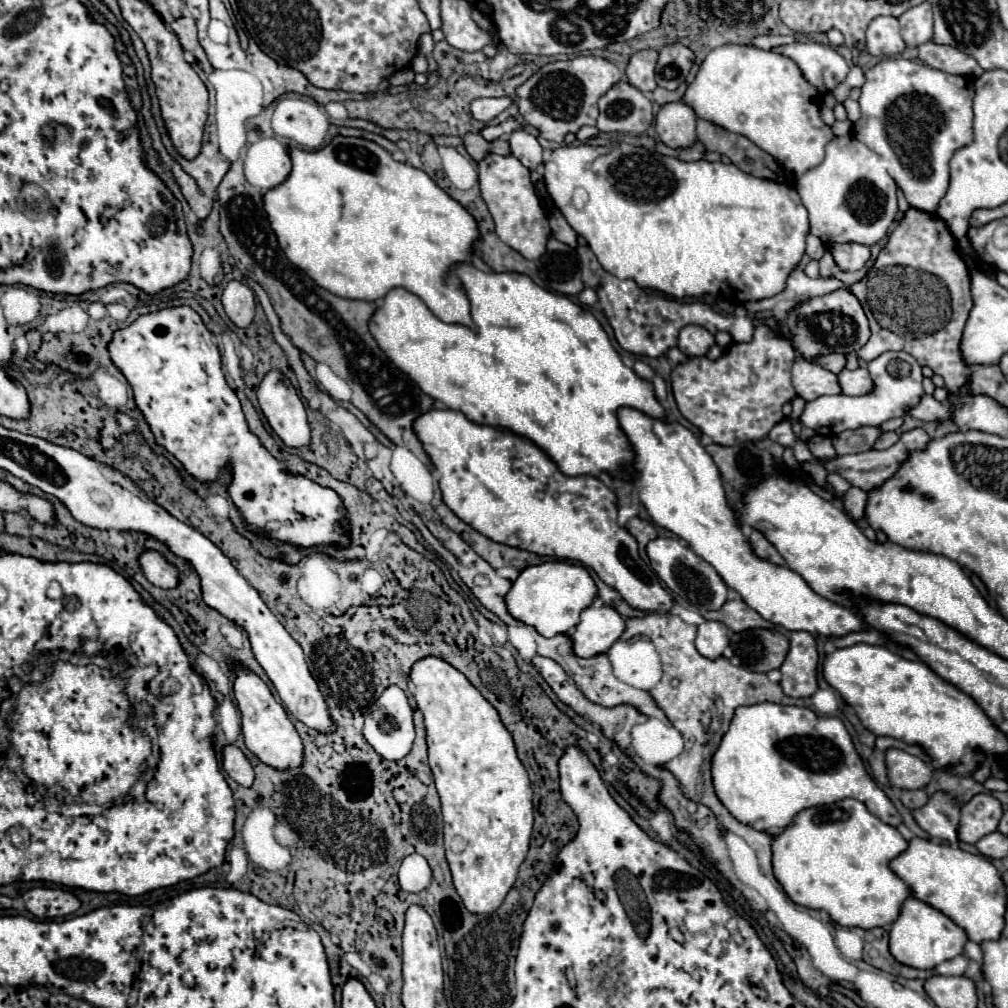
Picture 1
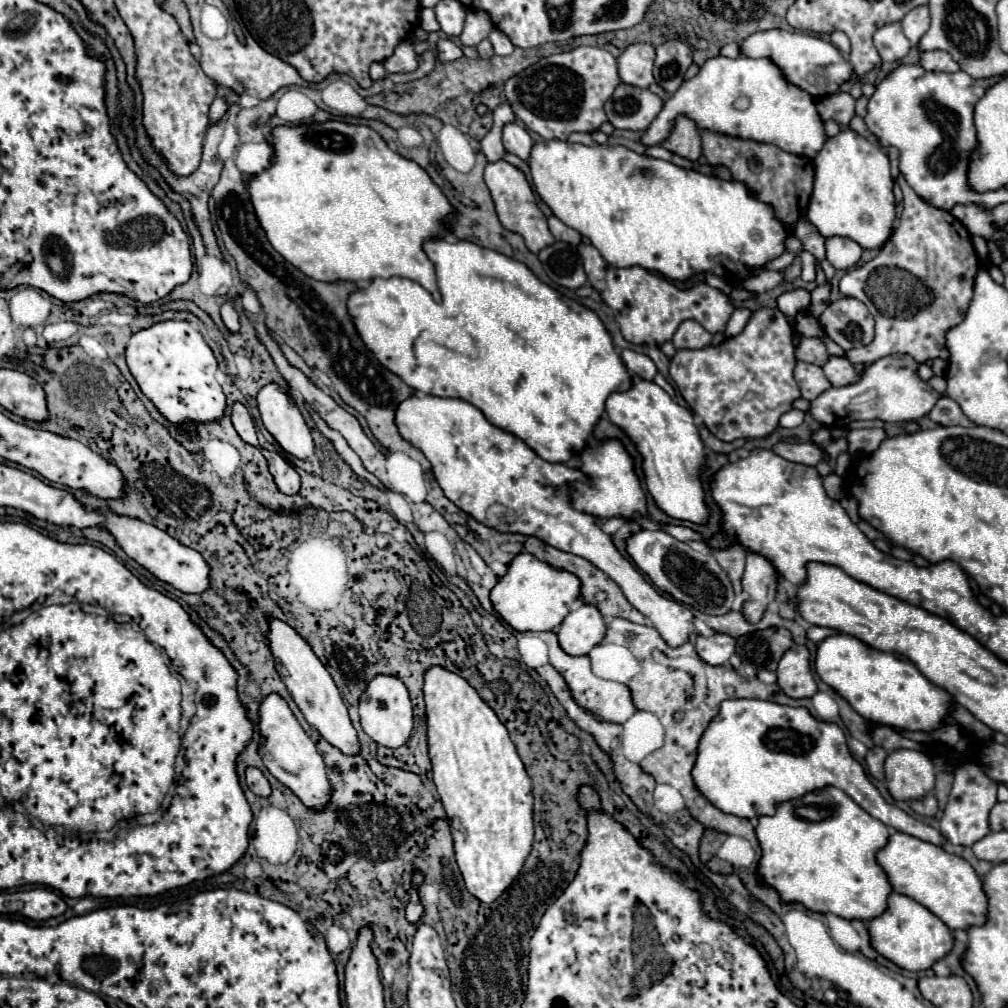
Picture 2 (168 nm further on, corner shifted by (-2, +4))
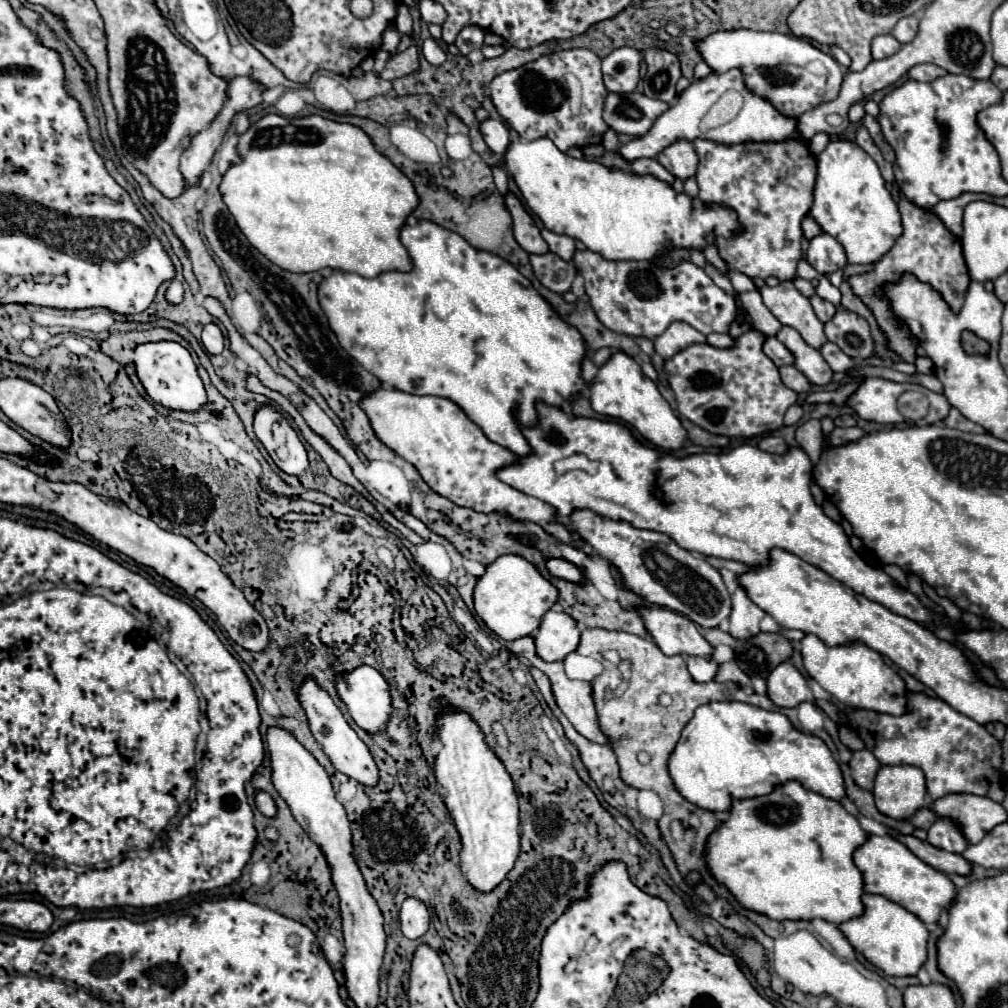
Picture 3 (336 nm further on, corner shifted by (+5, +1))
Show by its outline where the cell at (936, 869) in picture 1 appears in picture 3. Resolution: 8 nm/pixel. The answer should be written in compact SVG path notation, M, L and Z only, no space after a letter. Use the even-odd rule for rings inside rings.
M869 836L853 852L853 862L863 874L863 890L869 894L885 896L887 900L903 906L925 924L937 922L943 908L949 908L955 898L955 886L947 874L937 872L923 860L919 860L905 844L891 836Z

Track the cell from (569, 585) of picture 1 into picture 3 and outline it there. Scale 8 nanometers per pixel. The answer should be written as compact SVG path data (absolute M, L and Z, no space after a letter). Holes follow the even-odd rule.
M507 554L489 564L485 574L477 578L473 588L473 602L477 616L491 632L495 632L501 640L517 640L533 634L539 628L543 614L557 602L557 588L547 582L525 558Z

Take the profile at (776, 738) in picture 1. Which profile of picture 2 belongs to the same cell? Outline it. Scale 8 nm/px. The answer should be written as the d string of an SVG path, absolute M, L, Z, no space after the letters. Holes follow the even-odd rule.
M728 699L722 701L720 713L712 719L708 729L704 731L700 745L698 745L698 759L692 769L694 783L698 791L712 801L714 807L718 807L724 813L744 817L744 819L758 819L760 815L774 815L776 803L786 803L788 799L800 799L800 795L812 793L816 789L824 787L838 787L848 797L852 797L864 811L868 811L872 817L882 821L888 827L894 827L902 833L914 835L922 841L942 845L944 837L938 829L924 825L922 821L910 817L896 805L890 805L884 801L880 791L872 785L868 775L864 773L864 767L850 755L850 749L846 745L846 735L836 723L824 723L810 715L806 707L788 707L778 705L772 701L760 701L760 699Z

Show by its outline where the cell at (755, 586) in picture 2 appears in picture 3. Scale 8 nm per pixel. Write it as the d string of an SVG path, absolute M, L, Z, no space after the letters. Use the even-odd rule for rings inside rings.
M741 586L735 590L731 600L733 600L733 610L729 616L729 634L737 640L757 636L761 632L759 622L765 616L765 612L749 600L747 592Z

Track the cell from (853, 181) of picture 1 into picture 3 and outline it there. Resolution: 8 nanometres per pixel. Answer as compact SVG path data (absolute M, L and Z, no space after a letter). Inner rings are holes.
M837 140L817 156L819 172L815 182L815 202L811 216L817 220L823 232L831 234L845 248L847 262L851 264L875 264L879 262L901 236L901 212L891 192L885 188L885 180L875 160L859 148L855 142Z

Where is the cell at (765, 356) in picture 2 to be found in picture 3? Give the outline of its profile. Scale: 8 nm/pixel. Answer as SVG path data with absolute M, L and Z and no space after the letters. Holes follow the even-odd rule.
M749 330L749 332L745 332L743 336L739 336L739 338L737 338L737 344L735 344L733 348L725 348L725 350L721 350L721 348L715 348L715 346L709 346L709 344L693 344L693 346L689 346L689 348L685 348L685 350L677 352L671 360L667 360L667 362L665 362L665 372L667 372L669 386L671 386L671 388L673 388L673 392L675 392L677 406L679 406L679 414L683 414L683 416L685 416L685 418L689 418L693 424L701 426L701 428L703 428L703 430L707 430L707 432L721 434L721 436L729 436L729 438L751 438L751 436L765 434L765 432L775 432L777 428L781 428L781 426L783 426L783 414L785 414L785 410L787 410L791 404L795 404L795 402L797 402L797 392L789 390L789 388L781 382L777 366L775 366L775 364L773 364L773 362L763 354L763 350L761 350L763 340L765 340L765 336L763 336L761 332L757 332L757 330Z

